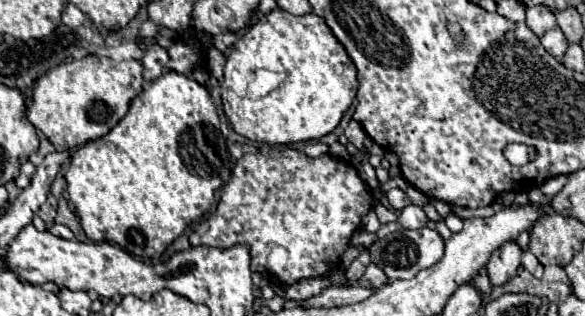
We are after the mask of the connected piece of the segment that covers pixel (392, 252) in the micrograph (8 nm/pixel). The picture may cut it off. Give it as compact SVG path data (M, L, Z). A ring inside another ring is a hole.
M422 227L418 231L400 231L398 229L398 231L386 235L384 239L378 239L370 245L372 263L378 265L390 281L394 281L394 279L412 279L412 277L418 275L418 271L428 269L434 263L438 263L442 259L442 255L444 255L444 241L430 227Z

